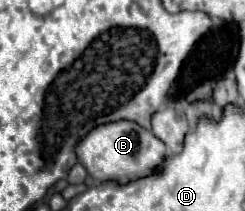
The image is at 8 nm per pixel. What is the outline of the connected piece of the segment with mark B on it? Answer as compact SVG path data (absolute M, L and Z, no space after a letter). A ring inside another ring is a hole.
M120 121L120 123L106 123L104 127L94 127L80 143L76 143L76 155L78 161L86 167L90 177L96 181L132 181L144 175L150 175L156 171L162 163L162 159L168 155L166 145L148 129L140 127L132 121Z

